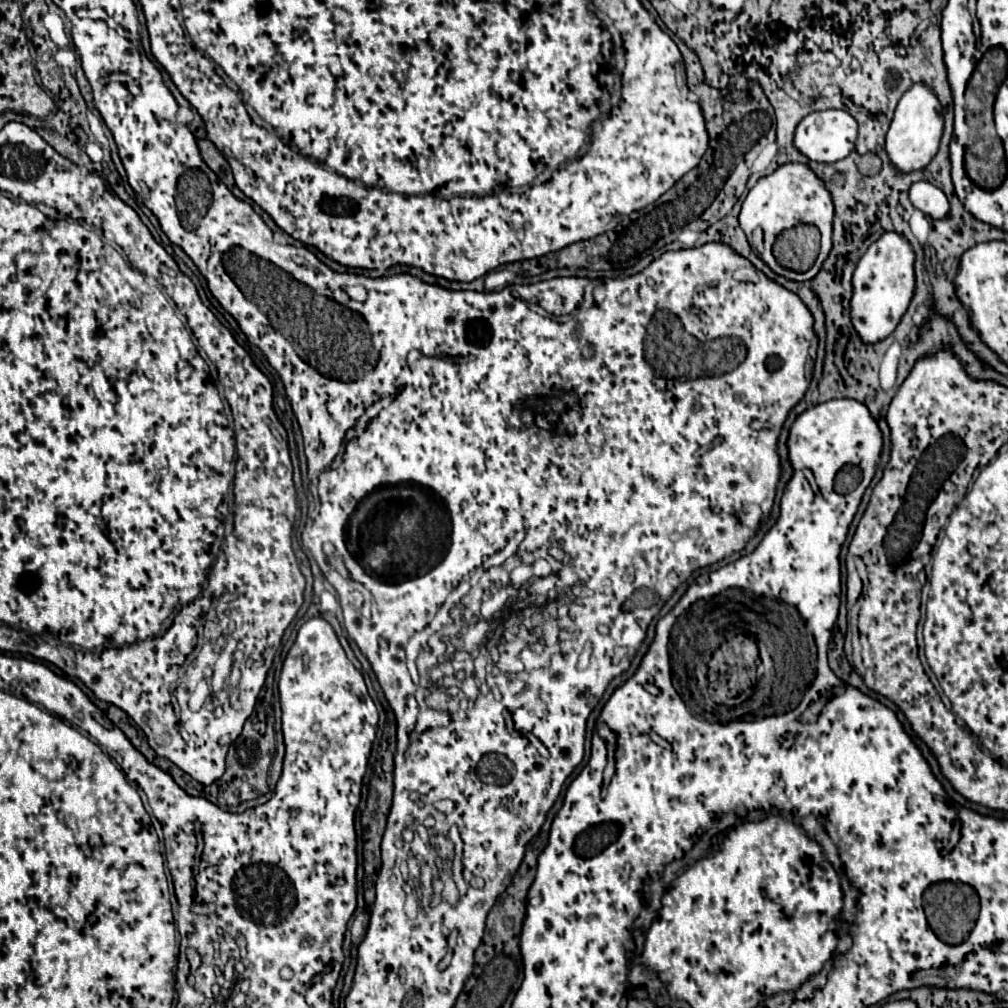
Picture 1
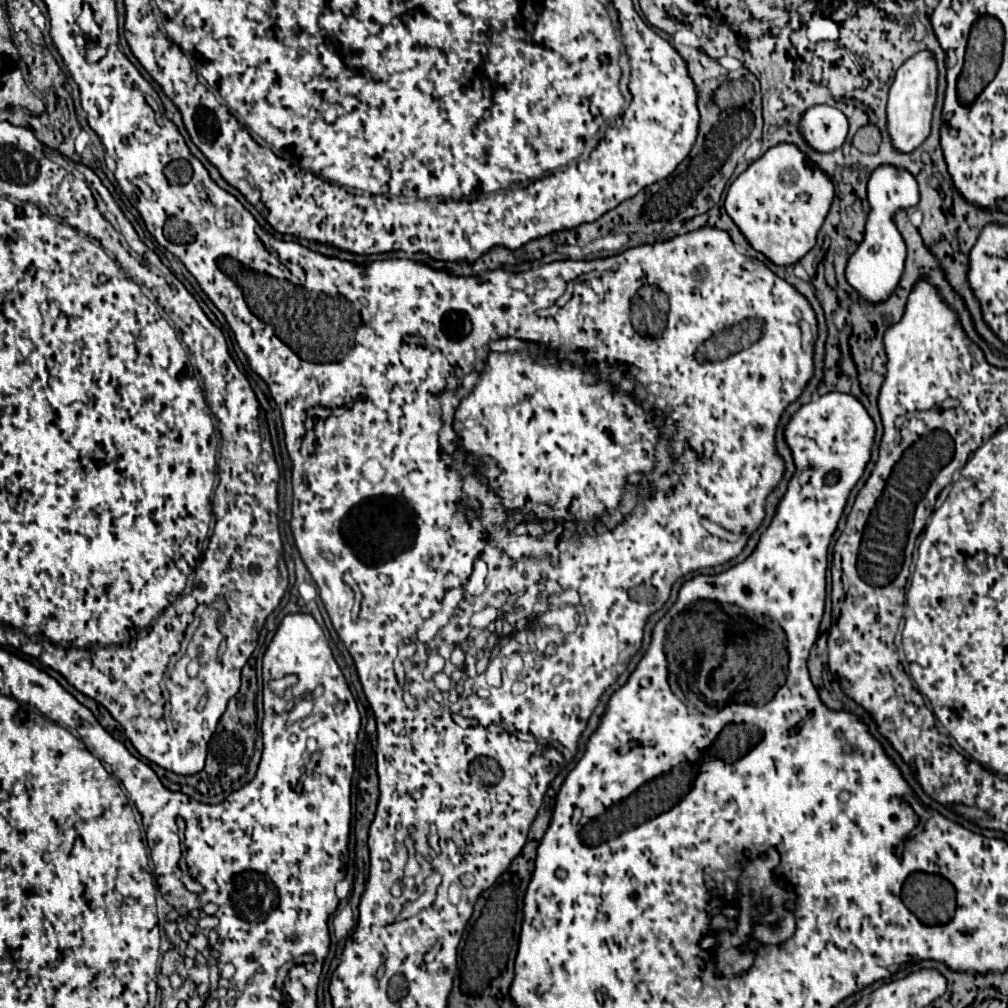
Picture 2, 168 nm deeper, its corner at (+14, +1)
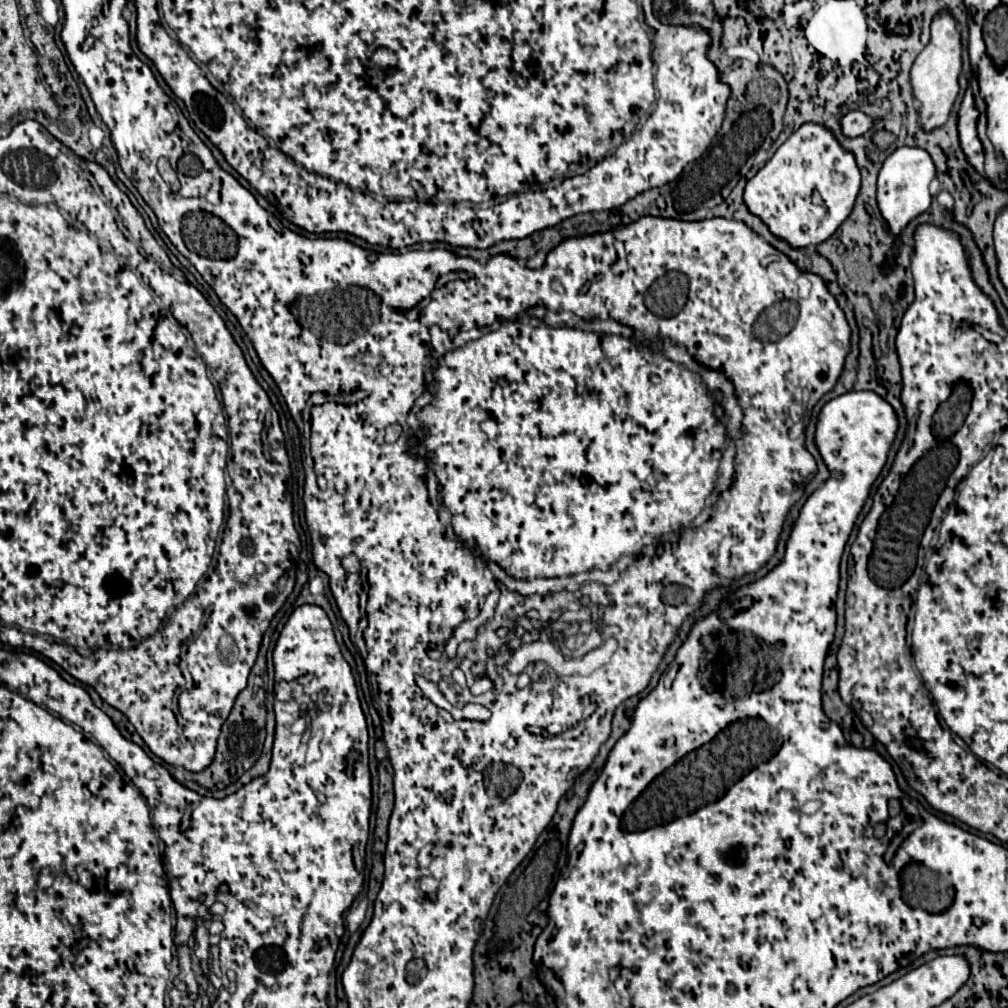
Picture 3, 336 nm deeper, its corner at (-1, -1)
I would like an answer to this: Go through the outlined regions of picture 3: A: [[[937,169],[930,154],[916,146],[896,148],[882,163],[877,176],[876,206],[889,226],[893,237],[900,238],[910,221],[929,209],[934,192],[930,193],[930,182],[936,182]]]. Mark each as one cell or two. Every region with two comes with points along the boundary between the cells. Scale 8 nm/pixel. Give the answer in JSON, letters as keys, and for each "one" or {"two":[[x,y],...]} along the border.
{"A":"one"}

